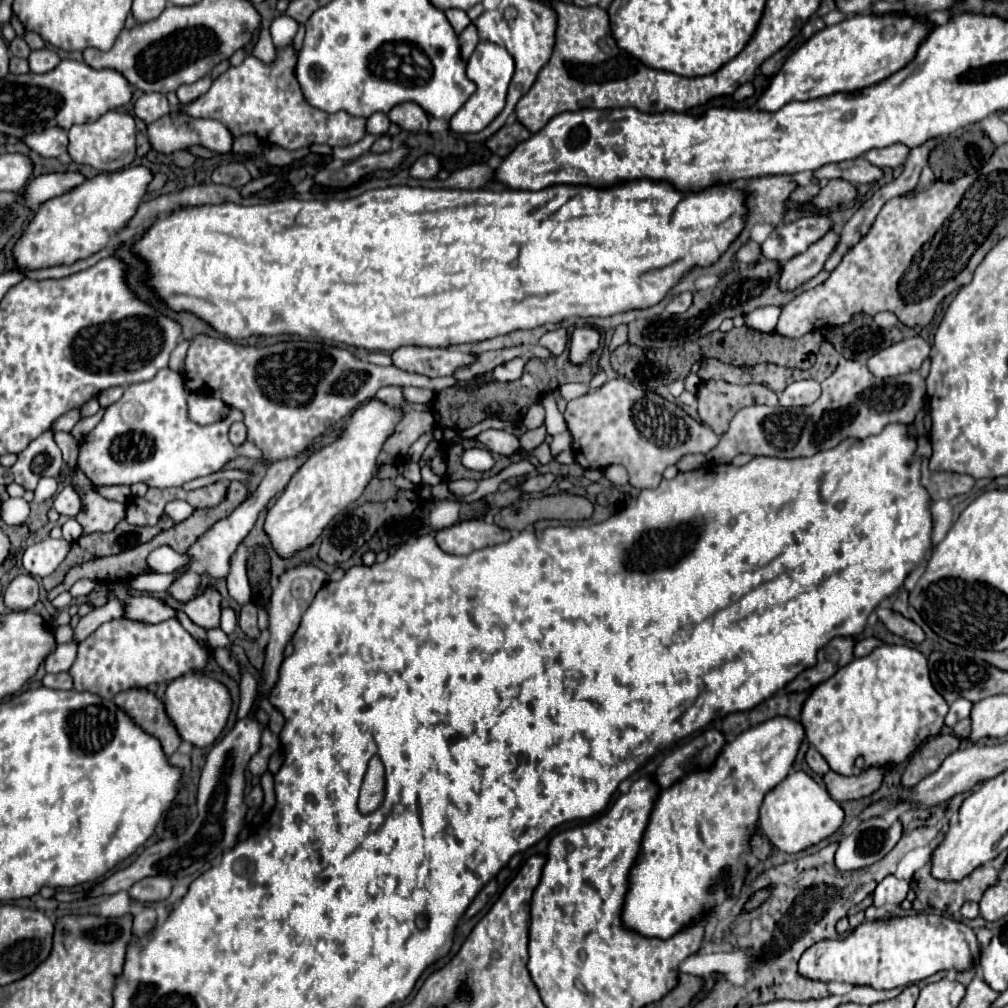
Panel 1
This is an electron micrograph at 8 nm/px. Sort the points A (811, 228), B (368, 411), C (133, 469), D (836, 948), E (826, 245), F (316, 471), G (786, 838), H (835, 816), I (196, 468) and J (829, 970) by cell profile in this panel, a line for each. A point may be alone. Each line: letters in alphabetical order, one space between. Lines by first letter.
A
B F
C I
D J
E
G H

